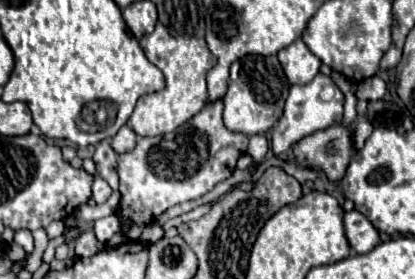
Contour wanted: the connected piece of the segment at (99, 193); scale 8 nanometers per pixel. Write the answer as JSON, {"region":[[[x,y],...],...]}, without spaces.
{"region":[[[96,176],[94,184],[92,184],[92,198],[96,200],[96,204],[102,204],[110,198],[112,194],[112,188],[108,186],[108,182],[104,182],[100,176]]]}

